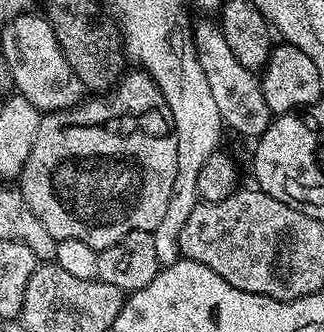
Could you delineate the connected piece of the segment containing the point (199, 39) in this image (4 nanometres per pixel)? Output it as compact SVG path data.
M215 22L196 23L192 32L192 41L196 44L198 61L202 65L202 73L206 73L206 81L210 85L210 94L214 97L214 105L218 105L221 124L240 135L259 137L272 124L274 118L270 105L266 105L266 97L262 97L260 80L257 72L246 65L241 65L234 57L230 45L226 45L226 37Z

